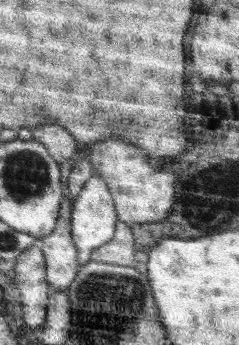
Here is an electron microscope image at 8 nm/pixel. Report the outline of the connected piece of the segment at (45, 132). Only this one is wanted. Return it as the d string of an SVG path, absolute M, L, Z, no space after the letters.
M45 125L45 127L33 129L32 139L46 146L48 152L59 164L71 162L78 148L73 137L59 125Z

